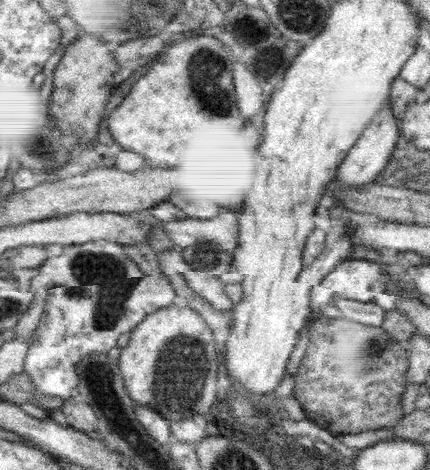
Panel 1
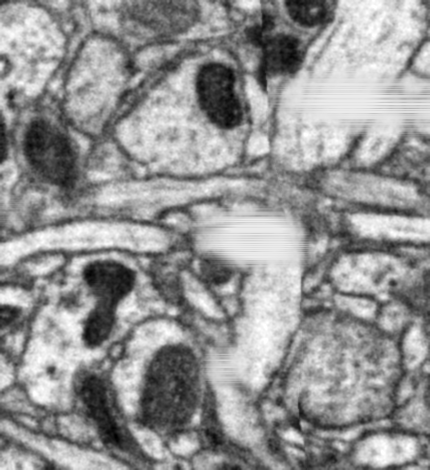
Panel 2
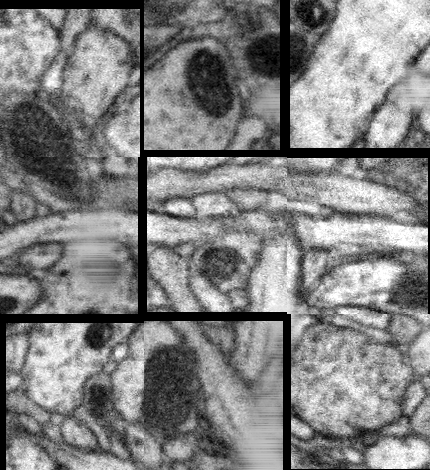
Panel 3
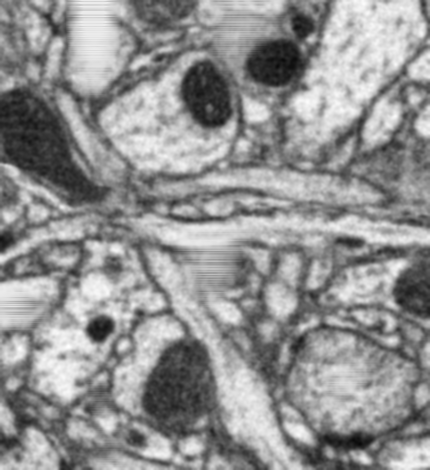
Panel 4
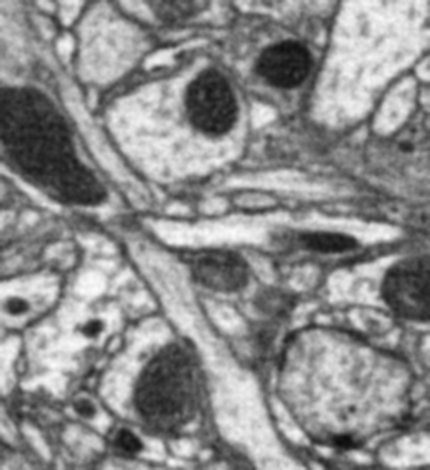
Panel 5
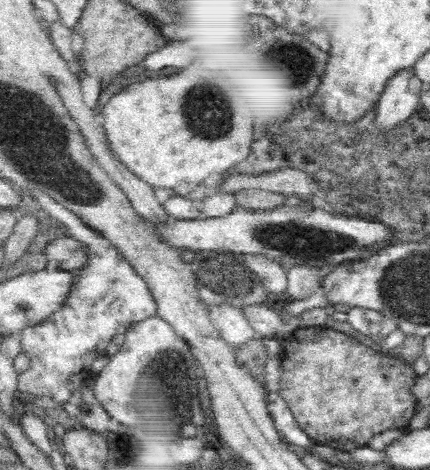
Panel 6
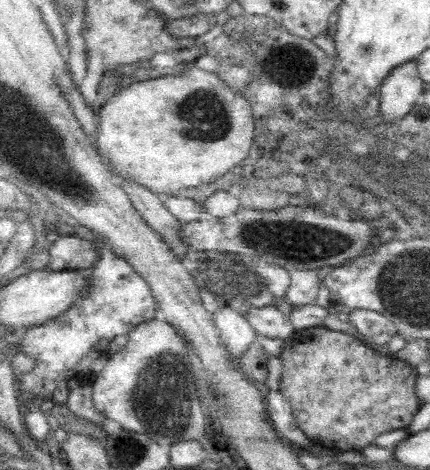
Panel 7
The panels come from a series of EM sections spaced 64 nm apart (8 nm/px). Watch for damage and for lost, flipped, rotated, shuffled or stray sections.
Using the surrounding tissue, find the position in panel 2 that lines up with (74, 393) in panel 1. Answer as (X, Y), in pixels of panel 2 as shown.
(67, 401)

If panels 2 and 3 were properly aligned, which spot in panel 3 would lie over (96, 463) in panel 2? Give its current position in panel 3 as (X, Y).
(99, 464)

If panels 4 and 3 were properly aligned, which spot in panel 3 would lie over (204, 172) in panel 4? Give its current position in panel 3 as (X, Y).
(216, 171)

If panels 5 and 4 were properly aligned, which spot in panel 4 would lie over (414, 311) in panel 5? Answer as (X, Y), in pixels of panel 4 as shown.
(422, 312)

